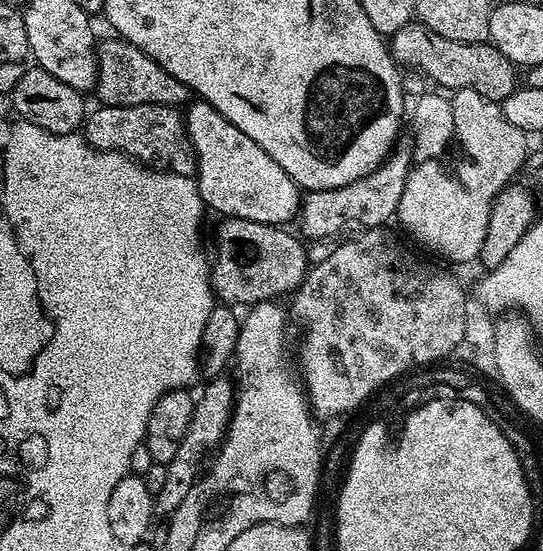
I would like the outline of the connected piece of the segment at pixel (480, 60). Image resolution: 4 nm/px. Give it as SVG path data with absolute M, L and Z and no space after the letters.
M412 20L404 28L389 35L388 45L399 67L415 66L424 77L431 78L438 85L435 87L446 92L475 89L480 96L501 104L520 85L519 71L514 63L508 61L494 46L486 42L447 40L445 36L436 36L436 32L417 20Z

